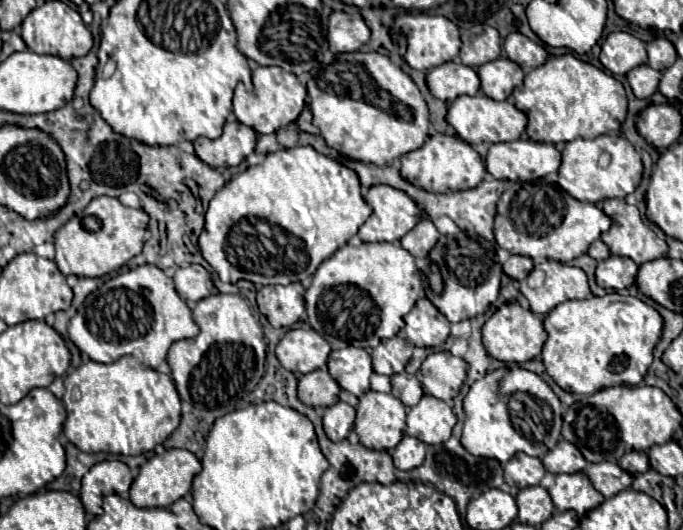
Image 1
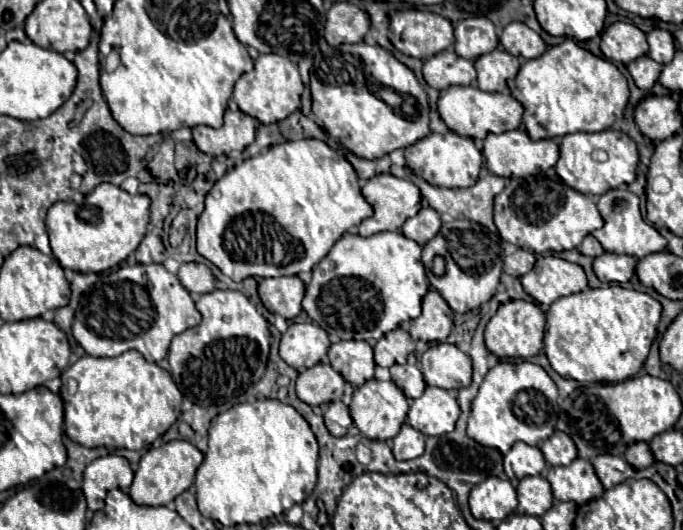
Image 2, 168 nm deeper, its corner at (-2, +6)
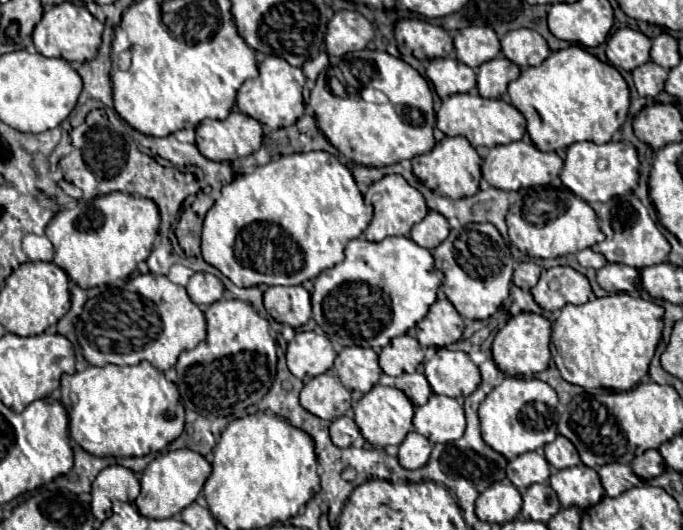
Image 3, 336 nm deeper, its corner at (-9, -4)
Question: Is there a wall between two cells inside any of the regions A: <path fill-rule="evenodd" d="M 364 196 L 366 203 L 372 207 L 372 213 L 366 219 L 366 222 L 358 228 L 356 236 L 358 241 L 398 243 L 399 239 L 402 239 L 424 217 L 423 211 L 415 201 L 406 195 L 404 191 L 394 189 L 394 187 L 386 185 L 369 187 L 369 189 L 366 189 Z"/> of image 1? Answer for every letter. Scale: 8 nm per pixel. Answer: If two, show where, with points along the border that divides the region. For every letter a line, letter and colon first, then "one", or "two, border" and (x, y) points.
A: one

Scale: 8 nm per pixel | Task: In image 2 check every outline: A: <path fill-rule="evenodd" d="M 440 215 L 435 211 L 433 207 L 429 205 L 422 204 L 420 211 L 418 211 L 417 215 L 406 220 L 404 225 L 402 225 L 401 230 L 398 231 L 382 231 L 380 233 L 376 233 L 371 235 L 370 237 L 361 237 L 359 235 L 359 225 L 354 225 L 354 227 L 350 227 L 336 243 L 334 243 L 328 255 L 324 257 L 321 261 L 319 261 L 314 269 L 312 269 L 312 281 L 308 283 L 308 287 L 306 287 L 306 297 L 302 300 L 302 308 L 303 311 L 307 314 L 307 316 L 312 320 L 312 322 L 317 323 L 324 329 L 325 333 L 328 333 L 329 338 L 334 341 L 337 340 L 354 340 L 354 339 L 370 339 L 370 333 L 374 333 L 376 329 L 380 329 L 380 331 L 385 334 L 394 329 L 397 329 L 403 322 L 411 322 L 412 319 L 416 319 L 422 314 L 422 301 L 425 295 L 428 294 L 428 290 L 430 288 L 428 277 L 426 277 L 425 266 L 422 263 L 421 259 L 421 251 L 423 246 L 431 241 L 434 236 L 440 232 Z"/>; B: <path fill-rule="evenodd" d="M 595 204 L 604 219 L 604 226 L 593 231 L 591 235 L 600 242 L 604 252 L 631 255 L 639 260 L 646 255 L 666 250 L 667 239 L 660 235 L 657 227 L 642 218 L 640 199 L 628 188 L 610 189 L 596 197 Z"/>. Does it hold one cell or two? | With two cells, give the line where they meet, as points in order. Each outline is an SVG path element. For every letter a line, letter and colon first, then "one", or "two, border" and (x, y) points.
A: two, border (400, 232), (411, 238), (422, 246)
B: one

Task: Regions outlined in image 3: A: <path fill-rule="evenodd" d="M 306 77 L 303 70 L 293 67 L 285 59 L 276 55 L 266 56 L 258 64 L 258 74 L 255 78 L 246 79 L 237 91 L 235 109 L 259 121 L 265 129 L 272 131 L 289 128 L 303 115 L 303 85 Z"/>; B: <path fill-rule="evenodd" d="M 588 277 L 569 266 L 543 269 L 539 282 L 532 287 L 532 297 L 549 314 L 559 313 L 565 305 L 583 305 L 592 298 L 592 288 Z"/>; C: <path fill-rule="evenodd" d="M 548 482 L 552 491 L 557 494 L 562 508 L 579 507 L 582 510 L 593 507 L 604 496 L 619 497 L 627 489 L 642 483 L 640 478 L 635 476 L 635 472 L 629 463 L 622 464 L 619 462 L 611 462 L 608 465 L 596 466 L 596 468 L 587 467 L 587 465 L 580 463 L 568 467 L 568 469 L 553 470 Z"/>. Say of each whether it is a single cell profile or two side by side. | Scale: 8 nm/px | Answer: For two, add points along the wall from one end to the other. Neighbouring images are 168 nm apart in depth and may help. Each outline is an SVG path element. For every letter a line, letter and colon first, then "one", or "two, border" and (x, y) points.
A: one
B: one
C: two, border (596, 468), (600, 482), (606, 495)

